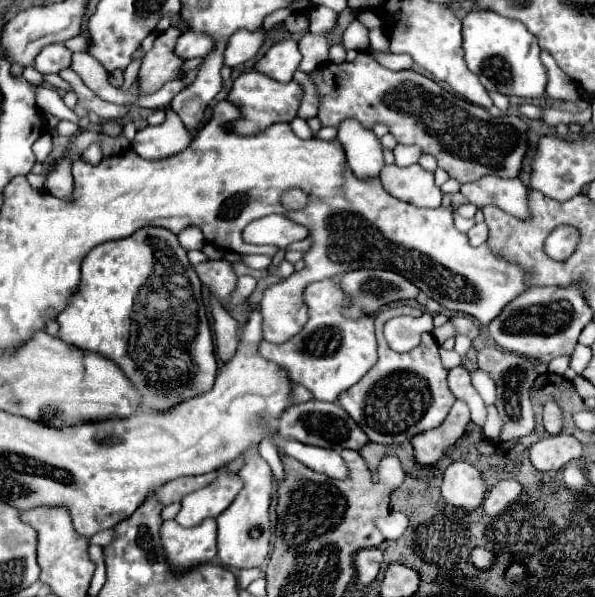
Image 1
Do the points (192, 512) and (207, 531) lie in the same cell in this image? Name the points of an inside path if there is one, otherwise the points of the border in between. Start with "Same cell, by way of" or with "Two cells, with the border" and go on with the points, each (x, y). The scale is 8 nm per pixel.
Two cells, with the border (175, 519), (177, 520), (177, 523), (179, 523), (179, 525), (189, 528), (195, 527), (195, 525), (200, 525), (207, 517), (216, 518)

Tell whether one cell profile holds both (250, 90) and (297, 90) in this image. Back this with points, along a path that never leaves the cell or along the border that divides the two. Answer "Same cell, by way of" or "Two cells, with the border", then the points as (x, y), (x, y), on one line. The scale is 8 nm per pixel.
Same cell, by way of (252, 94)

